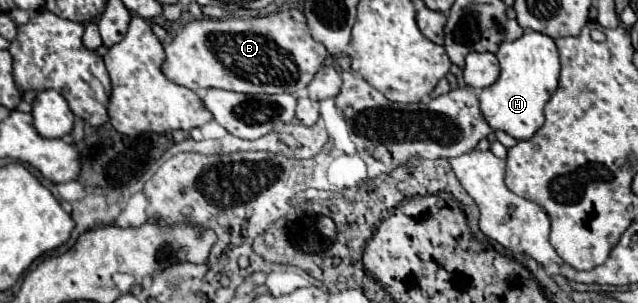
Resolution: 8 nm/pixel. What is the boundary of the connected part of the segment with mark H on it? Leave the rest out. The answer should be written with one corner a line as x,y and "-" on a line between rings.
525,32
515,42
503,42
499,52
501,74
495,84
479,94
485,122
493,130
503,130
515,140
529,140
545,122
543,106
555,94
559,82
559,52
555,42
541,32

